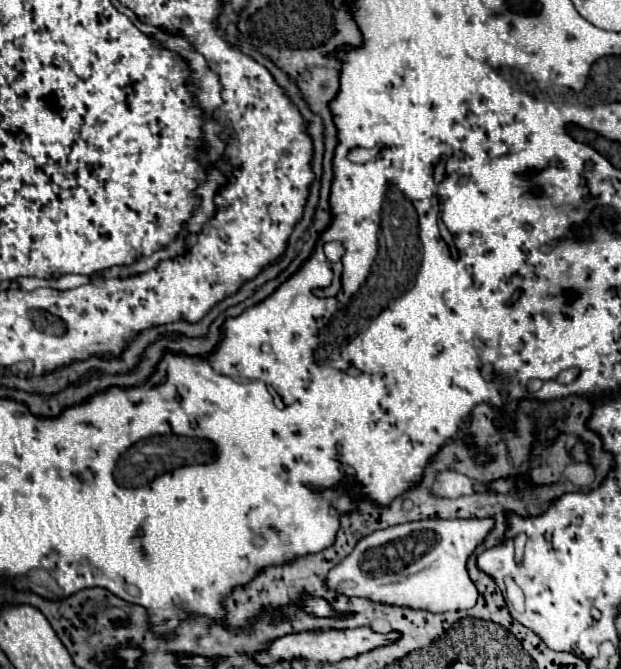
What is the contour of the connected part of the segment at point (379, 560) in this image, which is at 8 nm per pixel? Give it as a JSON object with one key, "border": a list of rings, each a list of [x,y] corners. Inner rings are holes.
{"border":[[[493,517],[429,519],[429,521],[413,521],[413,523],[403,523],[403,525],[393,525],[387,529],[373,531],[371,535],[363,537],[355,545],[355,549],[339,565],[335,565],[335,569],[331,569],[327,573],[325,585],[327,585],[327,589],[331,589],[339,595],[345,595],[345,597],[363,597],[373,603],[421,609],[421,611],[429,611],[429,613],[471,609],[477,601],[477,589],[467,573],[467,559],[485,541],[485,537],[493,529],[493,525],[495,525]]]}

